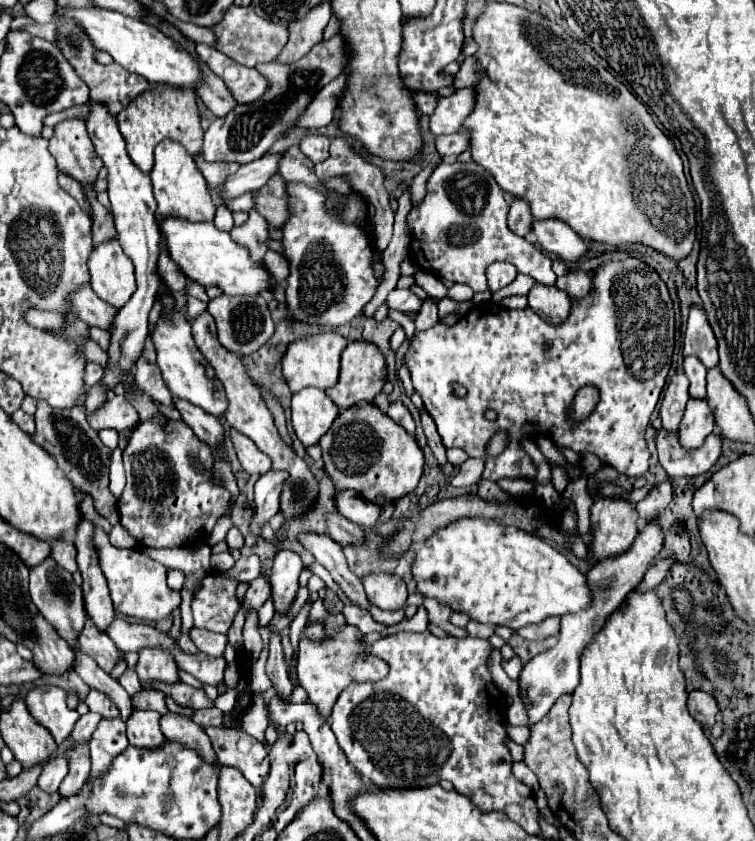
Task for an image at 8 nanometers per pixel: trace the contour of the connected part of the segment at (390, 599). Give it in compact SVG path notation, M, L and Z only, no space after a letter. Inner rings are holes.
M368 574L362 578L364 590L372 606L382 610L398 610L406 604L406 584L396 574Z

